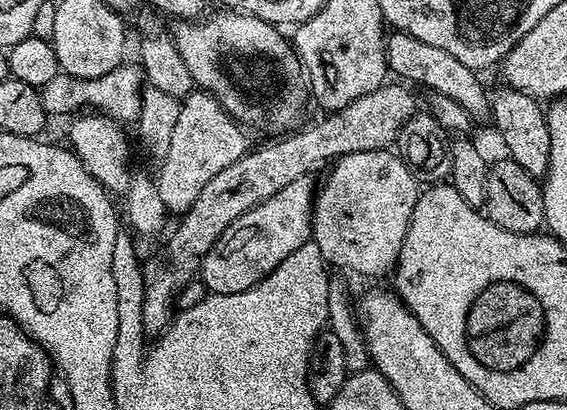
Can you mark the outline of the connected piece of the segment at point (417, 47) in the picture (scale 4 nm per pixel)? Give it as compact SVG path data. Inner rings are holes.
M393 32L387 38L384 50L389 70L393 74L397 73L401 77L397 77L401 82L411 83L413 86L425 85L425 90L450 95L454 103L462 103L462 107L473 119L489 116L489 90L484 90L483 83L476 78L479 77L477 70L466 67L466 63L458 63L454 55L433 47L431 43L422 43L422 39L414 39L414 35L398 32ZM408 81L413 81L413 83Z

